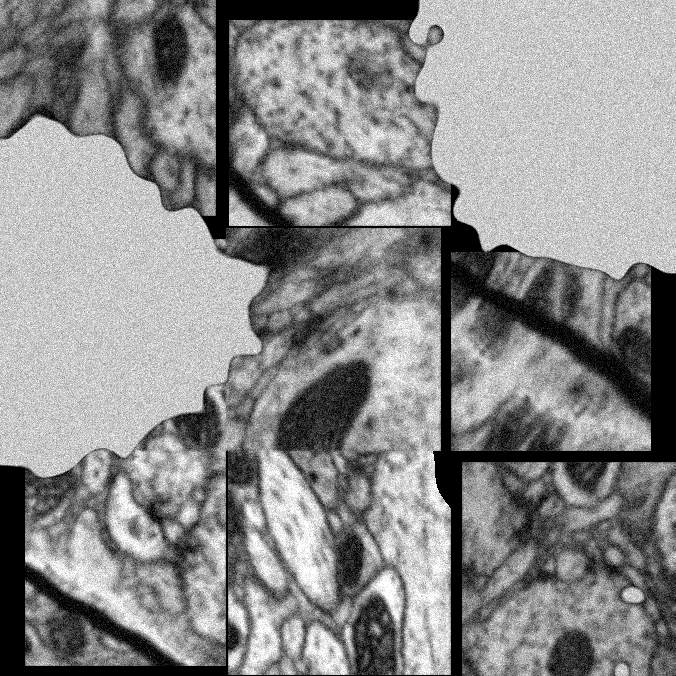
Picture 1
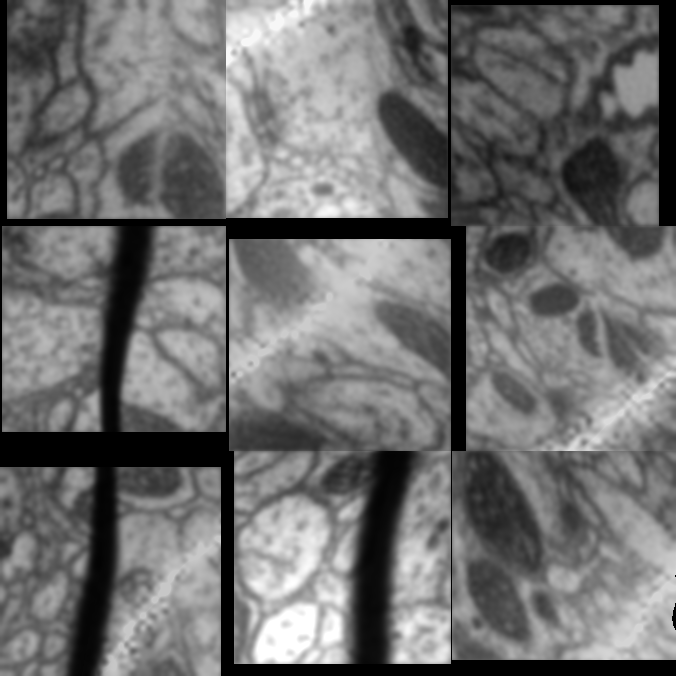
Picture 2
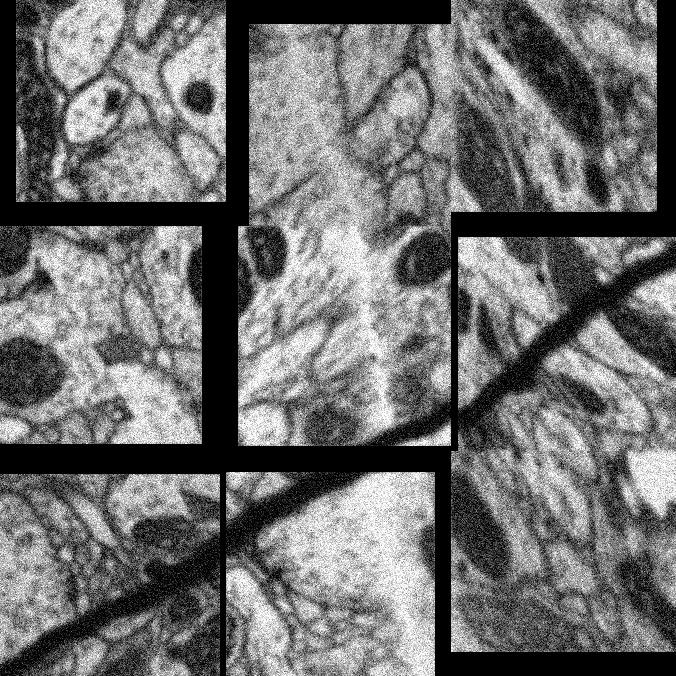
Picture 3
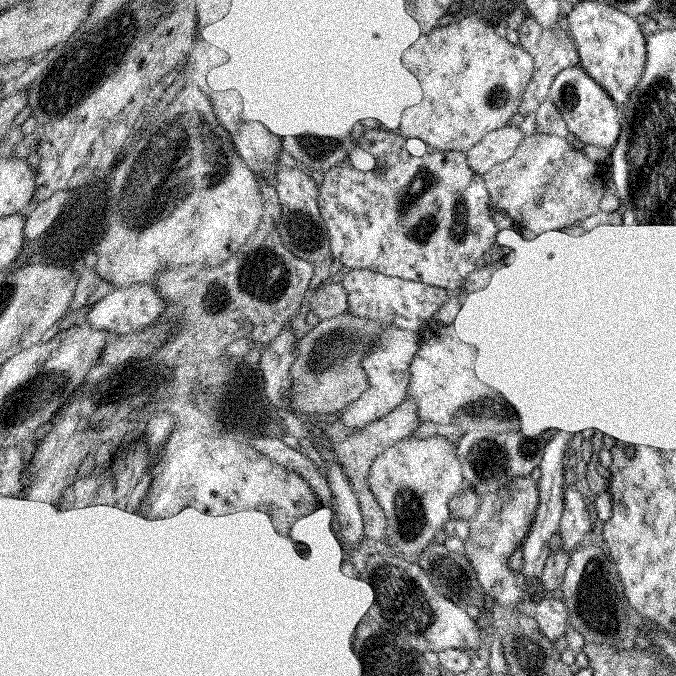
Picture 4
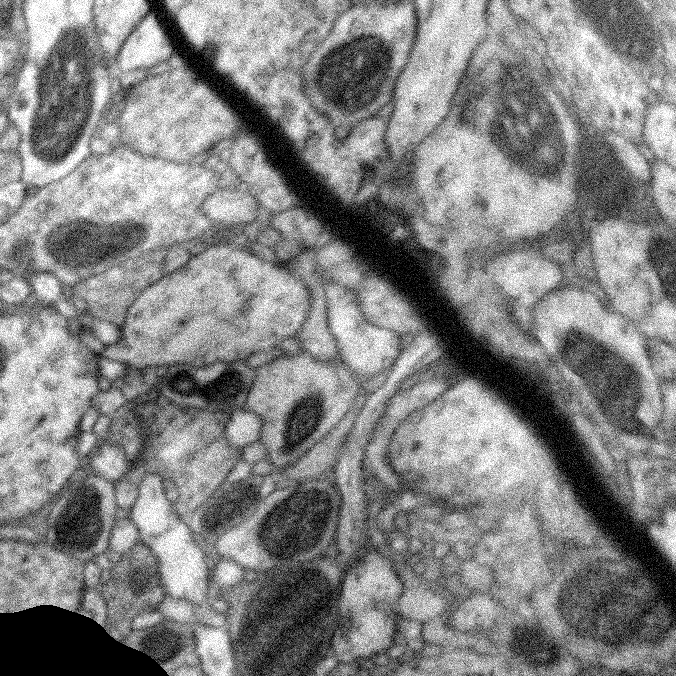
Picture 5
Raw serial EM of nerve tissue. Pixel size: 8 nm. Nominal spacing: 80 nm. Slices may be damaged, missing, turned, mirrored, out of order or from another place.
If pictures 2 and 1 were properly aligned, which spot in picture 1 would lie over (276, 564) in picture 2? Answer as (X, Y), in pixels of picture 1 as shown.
(323, 576)

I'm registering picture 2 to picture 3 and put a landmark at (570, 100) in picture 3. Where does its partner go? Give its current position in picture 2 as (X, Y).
(516, 542)

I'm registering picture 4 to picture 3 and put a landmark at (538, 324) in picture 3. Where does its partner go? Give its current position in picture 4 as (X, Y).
(125, 283)

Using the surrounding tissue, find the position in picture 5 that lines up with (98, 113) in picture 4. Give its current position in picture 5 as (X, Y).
(587, 56)

